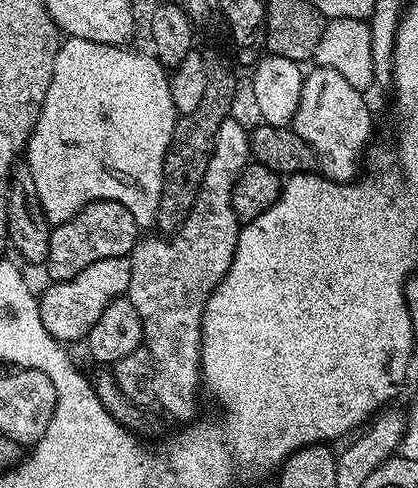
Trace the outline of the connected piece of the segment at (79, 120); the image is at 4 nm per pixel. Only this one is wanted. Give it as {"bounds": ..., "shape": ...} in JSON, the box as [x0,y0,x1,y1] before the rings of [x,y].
{"bounds":[25,38,177,229],"shape":[[[64,38],[53,65],[53,81],[45,93],[35,132],[25,148],[25,163],[31,166],[30,186],[48,223],[64,223],[86,203],[115,199],[133,213],[140,229],[156,222],[163,189],[163,162],[175,131],[177,112],[165,68],[154,54],[130,51],[127,45],[114,47],[88,39]]]}

